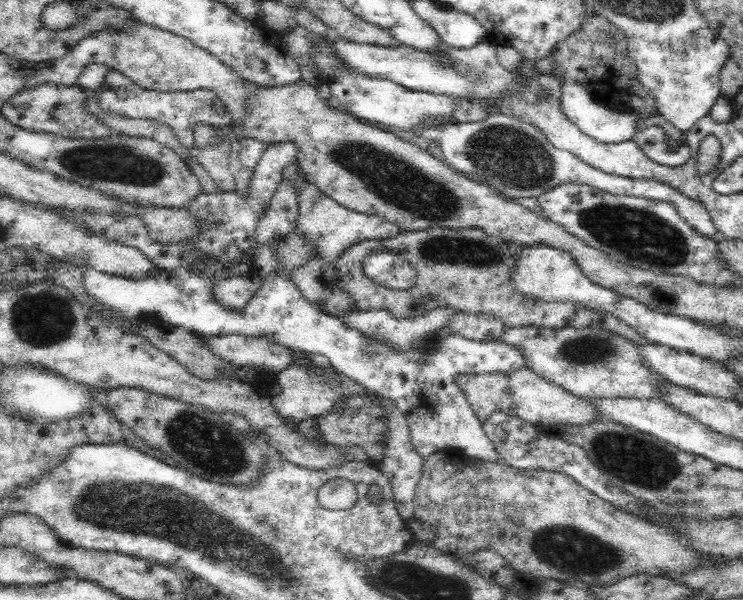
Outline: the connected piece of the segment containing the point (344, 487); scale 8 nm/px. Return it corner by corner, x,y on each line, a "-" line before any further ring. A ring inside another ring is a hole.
333,478
323,484
317,492
319,505
326,510
348,510
357,501
358,495
354,483

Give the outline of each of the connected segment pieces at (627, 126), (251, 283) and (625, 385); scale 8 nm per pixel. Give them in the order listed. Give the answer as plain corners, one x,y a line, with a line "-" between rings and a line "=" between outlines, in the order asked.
566,81
561,85
562,110
573,123
580,127
584,134
602,143
624,142
624,140
628,140
634,136
636,131
635,123
638,120
637,113
618,110
616,108
607,107
602,103
597,103
579,82
=
258,275
230,277
219,280
218,286
213,288
213,293
220,305
236,311
242,309
252,299
262,284
264,284
264,280
=
539,326
508,327
501,335
501,340
506,344
515,346
525,356
525,364
533,373
562,386
567,392
576,397
586,399
601,398
637,398
657,399
658,384
668,383
666,379
660,378
643,364
641,350
638,344
616,334
612,330
606,330
602,326
582,326
574,328
547,329

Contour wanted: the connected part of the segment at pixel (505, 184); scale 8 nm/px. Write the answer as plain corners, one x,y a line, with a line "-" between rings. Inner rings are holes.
498,113
476,122
449,124
438,134
438,142
445,163
450,168
460,174
470,172
484,178
492,188
508,199
538,197
558,185
590,185
616,196
628,195
648,198
650,201
669,202
700,235
709,239
716,239
719,236
711,222
709,212
701,203
686,197
668,184
661,184
660,181
602,173
587,162
580,161
580,158
576,158
576,155
569,153
568,150
556,149
556,146
552,146
548,138
544,137
539,127
524,119

